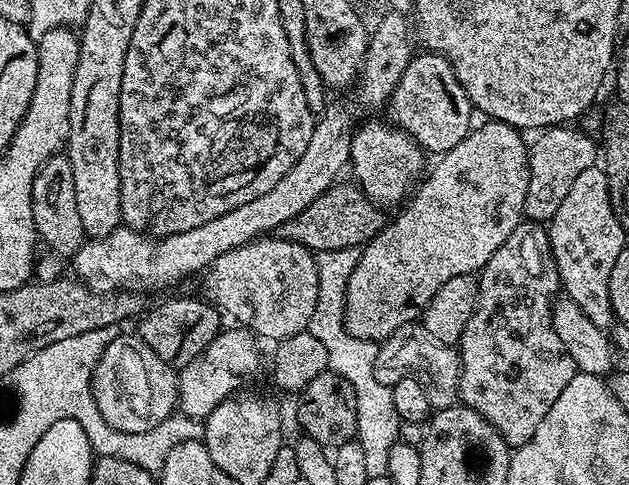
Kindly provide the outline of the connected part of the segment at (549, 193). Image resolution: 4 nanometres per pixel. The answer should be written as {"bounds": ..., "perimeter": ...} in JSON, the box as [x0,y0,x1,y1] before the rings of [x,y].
{"bounds":[525,126,599,222],"perimeter":[[[558,126],[546,128],[540,133],[537,141],[528,145],[529,149],[529,181],[527,182],[527,198],[525,199],[525,216],[538,222],[548,222],[559,210],[563,198],[567,198],[567,190],[575,183],[575,178],[583,174],[583,170],[594,167],[599,160],[599,144],[585,132],[573,128],[577,126]]]}

